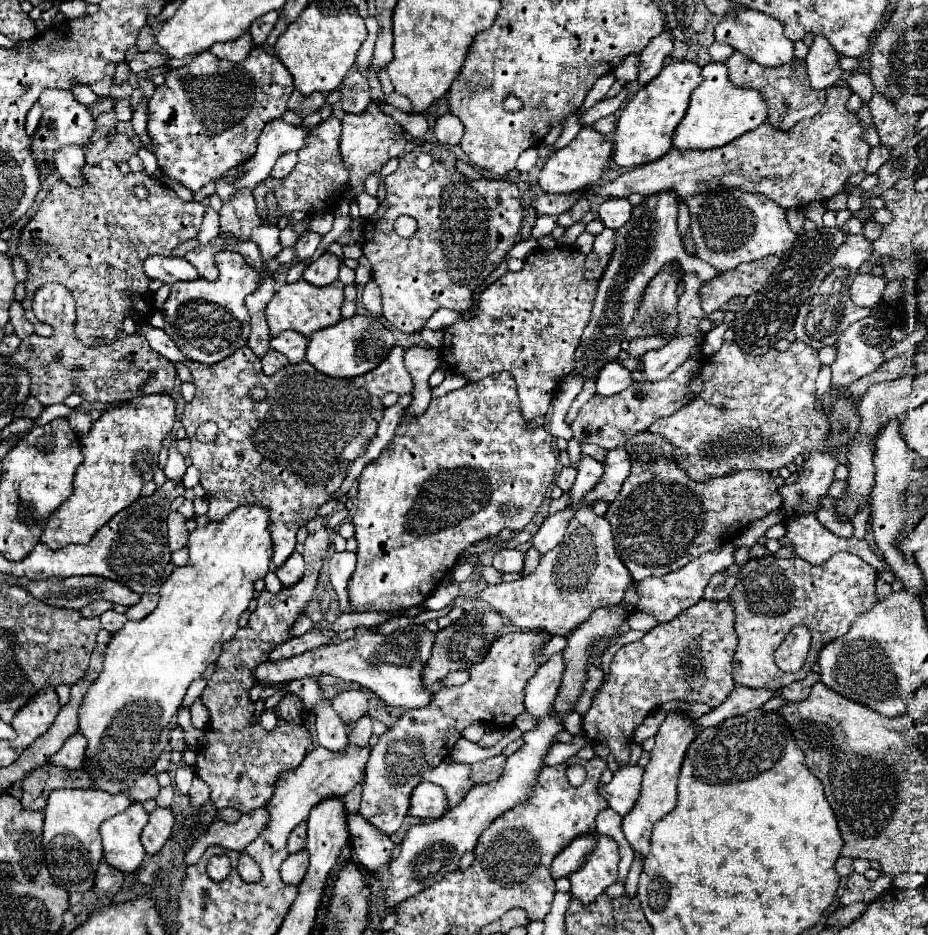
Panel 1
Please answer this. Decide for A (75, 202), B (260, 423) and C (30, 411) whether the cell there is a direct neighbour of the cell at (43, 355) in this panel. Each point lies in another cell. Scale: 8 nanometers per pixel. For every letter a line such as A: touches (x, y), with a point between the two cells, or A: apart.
A: touches (75, 318)
B: touches (153, 349)
C: touches (37, 399)

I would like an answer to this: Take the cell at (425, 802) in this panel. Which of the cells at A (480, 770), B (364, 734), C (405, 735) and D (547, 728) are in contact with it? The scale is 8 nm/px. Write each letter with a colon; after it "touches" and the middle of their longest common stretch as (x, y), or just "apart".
A: apart
B: apart
C: touches (410, 797)
D: touches (436, 819)

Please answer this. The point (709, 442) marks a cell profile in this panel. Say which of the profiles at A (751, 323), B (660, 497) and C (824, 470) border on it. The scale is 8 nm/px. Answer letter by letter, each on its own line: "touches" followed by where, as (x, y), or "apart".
A: touches (749, 353)
B: touches (686, 472)
C: touches (818, 449)

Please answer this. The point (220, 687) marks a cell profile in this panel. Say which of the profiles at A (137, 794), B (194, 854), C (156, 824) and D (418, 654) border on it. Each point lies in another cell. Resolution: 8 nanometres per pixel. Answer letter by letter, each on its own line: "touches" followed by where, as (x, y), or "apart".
A: apart
B: touches (253, 811)
C: apart
D: touches (254, 668)

